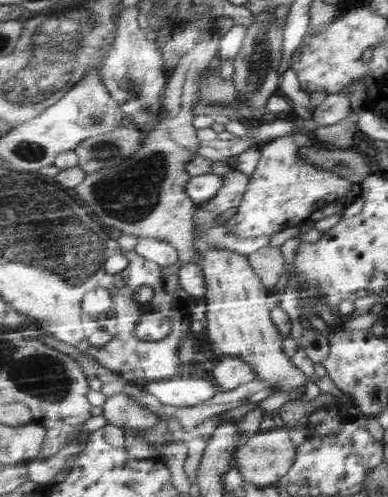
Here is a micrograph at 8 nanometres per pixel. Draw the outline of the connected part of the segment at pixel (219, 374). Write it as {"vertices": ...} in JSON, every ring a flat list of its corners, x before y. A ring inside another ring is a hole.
{"vertices":[[225,355,209,375,219,384,219,390,225,392,257,379,257,369,239,355]]}

